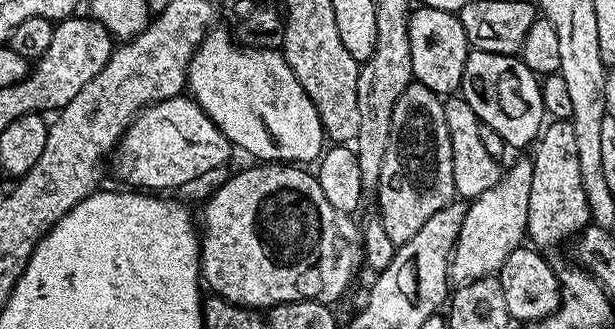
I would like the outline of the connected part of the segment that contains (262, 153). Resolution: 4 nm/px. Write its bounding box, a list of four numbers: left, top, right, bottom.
[189,29,325,164]

